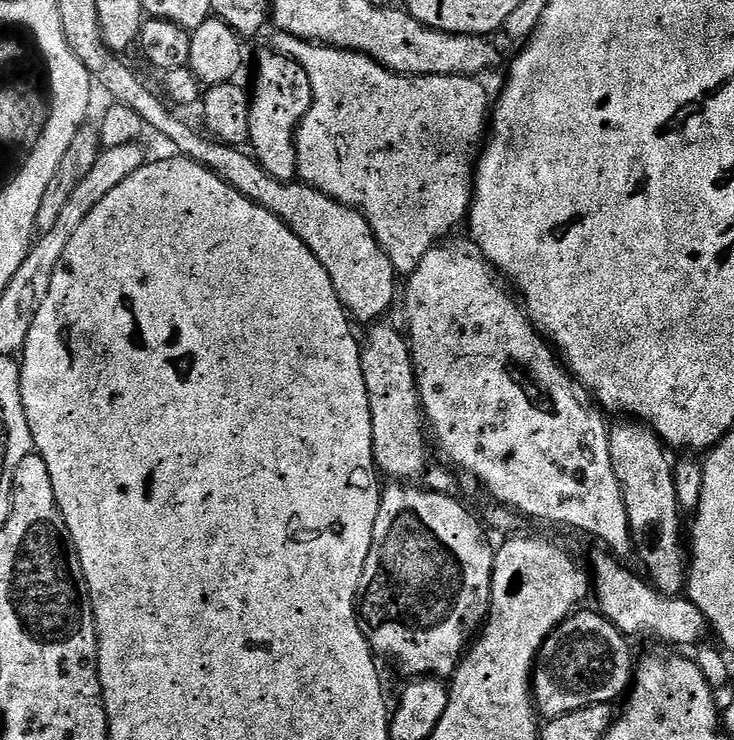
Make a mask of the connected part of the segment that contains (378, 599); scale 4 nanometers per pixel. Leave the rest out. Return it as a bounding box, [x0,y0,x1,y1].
[358,514,458,640]

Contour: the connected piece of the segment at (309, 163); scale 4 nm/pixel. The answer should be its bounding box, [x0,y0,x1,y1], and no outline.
[296,46,474,277]

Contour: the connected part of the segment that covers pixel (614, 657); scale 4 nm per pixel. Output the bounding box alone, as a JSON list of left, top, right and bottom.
[532,611,634,721]

